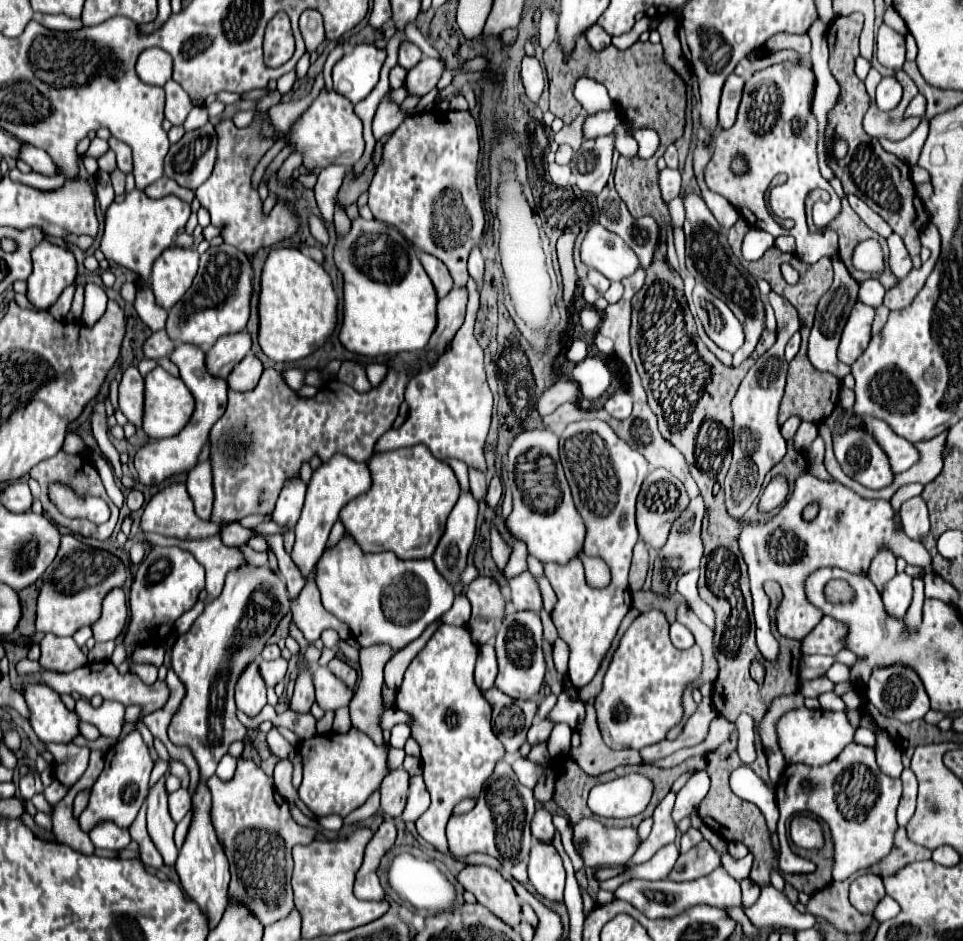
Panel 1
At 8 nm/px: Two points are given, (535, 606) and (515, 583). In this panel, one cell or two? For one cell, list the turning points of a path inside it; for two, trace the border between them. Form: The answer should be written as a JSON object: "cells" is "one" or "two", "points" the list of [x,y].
{"cells":"one","points":[[526,594]]}

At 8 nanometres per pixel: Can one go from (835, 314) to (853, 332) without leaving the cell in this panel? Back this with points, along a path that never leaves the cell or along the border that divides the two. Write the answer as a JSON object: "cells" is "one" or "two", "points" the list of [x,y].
{"cells":"two","points":[[852,365],[841,362],[837,356],[837,350],[843,328],[847,323],[846,317],[850,314],[852,307],[859,302]]}

